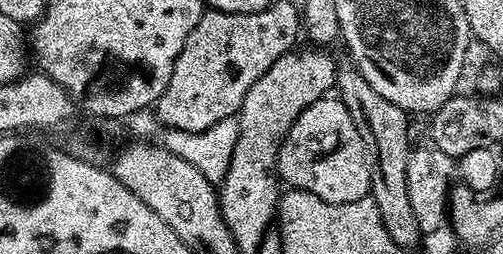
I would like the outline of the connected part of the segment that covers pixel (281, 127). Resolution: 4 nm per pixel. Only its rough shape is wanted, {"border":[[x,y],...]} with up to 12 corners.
{"border":[[296,46],[245,94],[218,189],[232,234],[264,233],[279,141],[336,87],[326,47]]}

